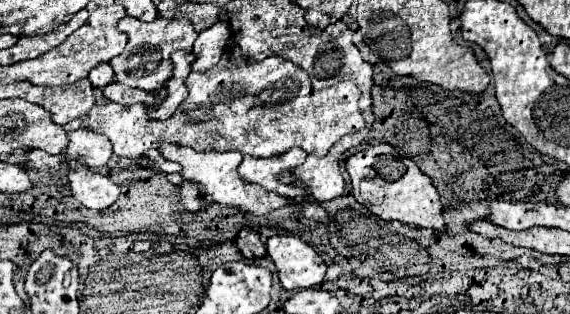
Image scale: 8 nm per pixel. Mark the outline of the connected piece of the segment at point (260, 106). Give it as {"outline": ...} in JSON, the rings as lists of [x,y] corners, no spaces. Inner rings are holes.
{"outline":[[[234,43],[224,52],[221,62],[211,70],[199,74],[191,72],[185,80],[187,84],[187,98],[177,106],[175,114],[167,120],[153,120],[147,116],[145,104],[121,106],[117,102],[107,102],[103,106],[93,106],[91,114],[79,118],[79,126],[103,134],[111,140],[115,154],[123,158],[139,158],[151,148],[159,148],[163,142],[173,142],[179,146],[189,146],[193,150],[215,150],[215,152],[229,152],[239,150],[241,154],[257,156],[257,158],[275,158],[285,154],[291,148],[301,148],[313,156],[325,156],[329,148],[349,132],[357,132],[365,126],[363,116],[357,108],[357,100],[361,96],[359,88],[353,82],[339,82],[335,86],[315,90],[305,70],[295,66],[283,58],[267,58],[259,64],[247,66],[247,55],[243,55],[238,44]]]}

